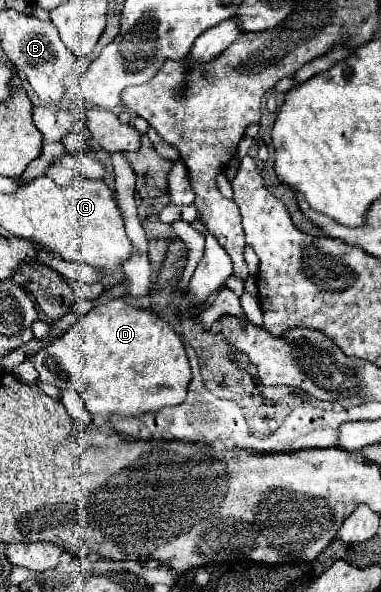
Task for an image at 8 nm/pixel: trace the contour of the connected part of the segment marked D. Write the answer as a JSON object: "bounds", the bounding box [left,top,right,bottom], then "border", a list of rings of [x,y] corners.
{"bounds":[33,300,191,426],"border":[[[111,300],[81,316],[53,344],[33,356],[39,380],[79,394],[97,426],[111,426],[111,416],[141,416],[177,406],[187,396],[191,368],[185,346],[159,316]]]}

